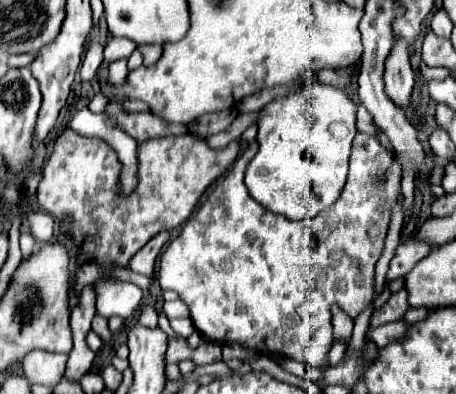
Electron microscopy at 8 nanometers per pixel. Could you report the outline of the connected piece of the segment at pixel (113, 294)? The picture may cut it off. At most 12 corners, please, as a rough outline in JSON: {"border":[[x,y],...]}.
{"border":[[97,280],[100,316],[127,319],[144,293],[136,284]]}

